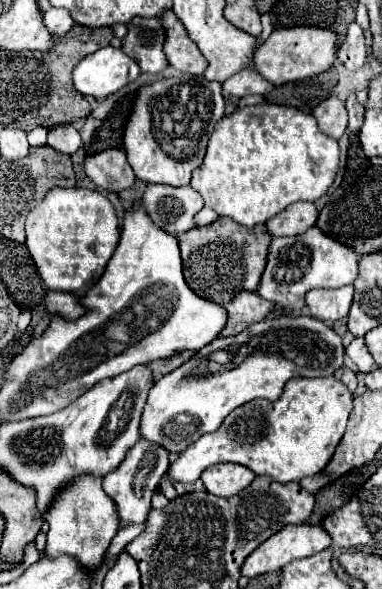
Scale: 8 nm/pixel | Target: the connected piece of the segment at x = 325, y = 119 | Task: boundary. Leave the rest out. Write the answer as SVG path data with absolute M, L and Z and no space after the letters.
M331 95L319 103L319 107L313 111L313 117L317 119L319 129L333 139L339 139L347 129L347 111L337 95Z

